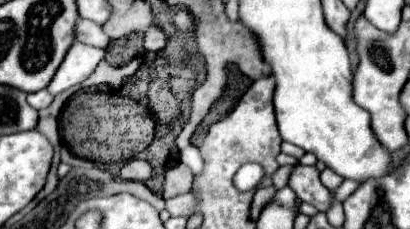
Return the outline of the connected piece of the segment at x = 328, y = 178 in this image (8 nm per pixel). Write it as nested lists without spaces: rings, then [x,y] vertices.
[[[322,170],[320,172],[320,180],[322,180],[322,184],[328,188],[328,190],[336,190],[340,184],[342,184],[342,176],[338,176],[336,172],[332,172],[332,170]]]

